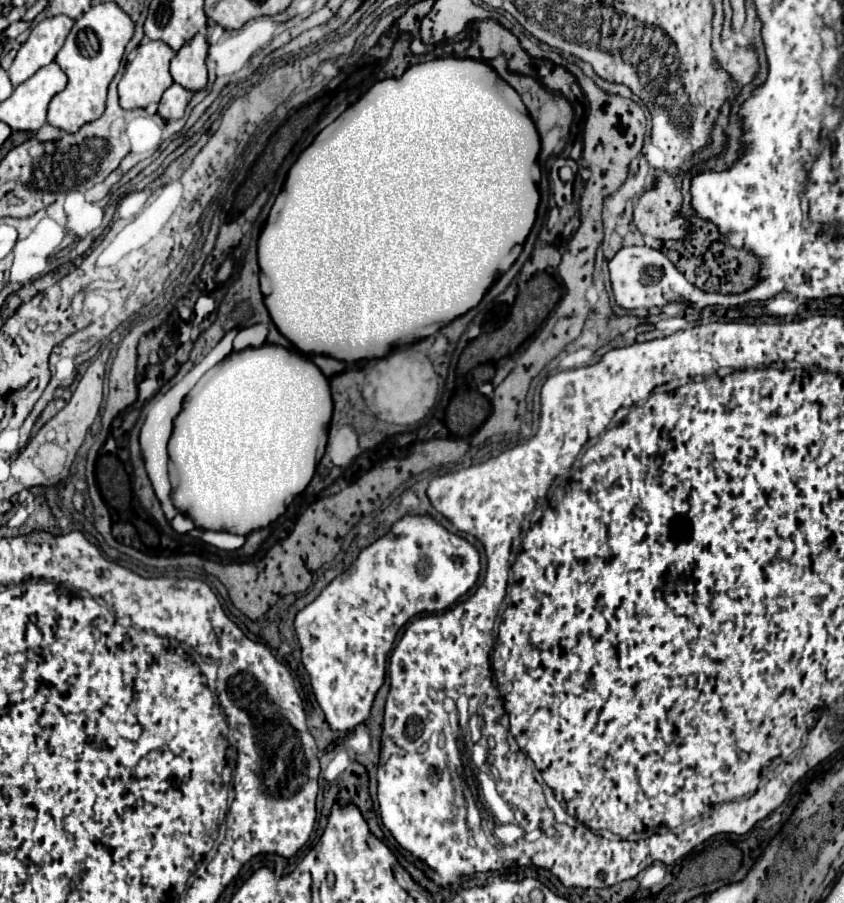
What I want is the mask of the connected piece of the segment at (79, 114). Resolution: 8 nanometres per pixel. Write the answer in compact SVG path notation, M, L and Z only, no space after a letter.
M100 3L96 7L92 7L90 11L86 11L72 27L66 43L62 45L62 49L56 55L56 63L64 69L64 73L68 75L68 85L62 93L54 95L50 105L48 105L48 123L56 129L62 129L66 133L76 133L82 125L96 121L104 109L106 109L106 91L110 81L114 79L114 75L120 69L120 61L124 55L124 49L128 45L128 41L134 35L134 23L130 21L130 17L116 5L116 3Z

